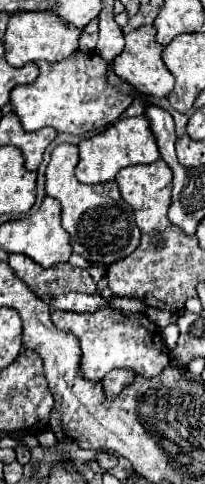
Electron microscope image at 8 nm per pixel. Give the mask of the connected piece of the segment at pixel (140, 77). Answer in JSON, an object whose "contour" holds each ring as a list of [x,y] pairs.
{"contour":[[[141,26],[125,36],[125,50],[113,60],[113,72],[131,84],[139,94],[147,96],[167,96],[173,90],[173,74],[167,70],[167,66],[161,60],[163,46],[155,40],[155,26]]]}

